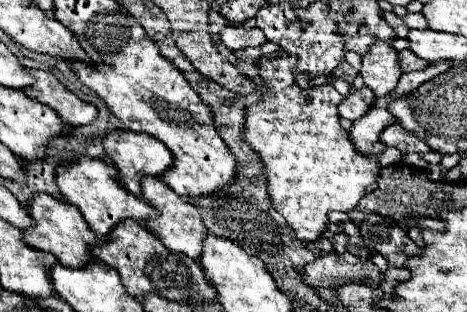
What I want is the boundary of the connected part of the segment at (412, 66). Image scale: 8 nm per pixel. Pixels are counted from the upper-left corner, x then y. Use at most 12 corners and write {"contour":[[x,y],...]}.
{"contour":[[400,50],[402,72],[414,72],[428,66],[410,50]]}

